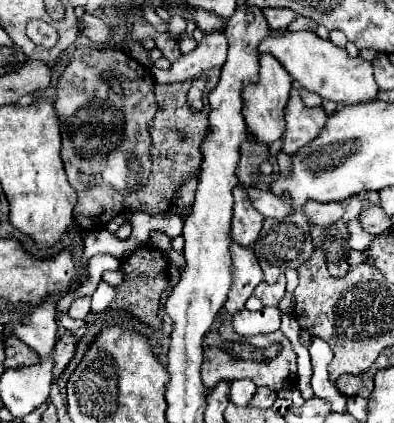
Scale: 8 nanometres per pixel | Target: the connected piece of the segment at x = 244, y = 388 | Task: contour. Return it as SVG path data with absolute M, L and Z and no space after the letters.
M239 379L239 381L231 381L231 395L229 399L237 405L237 407L245 407L249 403L249 399L255 395L255 385L247 379Z

